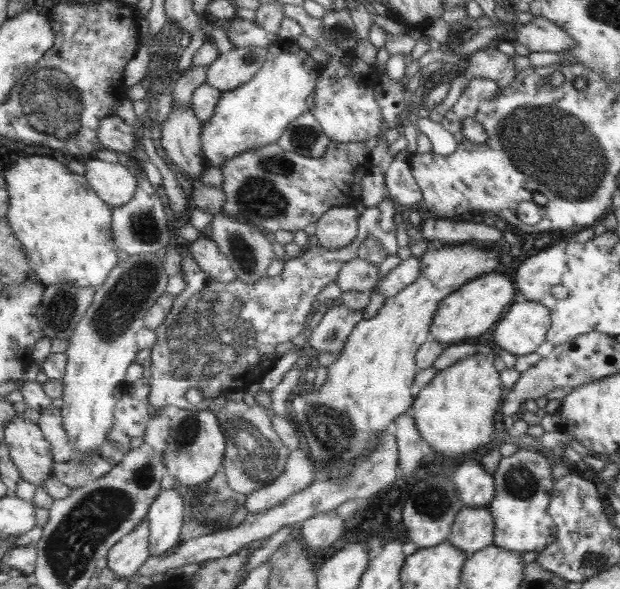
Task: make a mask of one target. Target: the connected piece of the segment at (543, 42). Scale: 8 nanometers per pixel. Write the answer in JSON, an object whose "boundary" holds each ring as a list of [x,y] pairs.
{"boundary":[[[533,17],[527,24],[514,26],[515,40],[529,52],[562,53],[575,46],[574,40],[561,31],[558,26],[542,17]]]}

